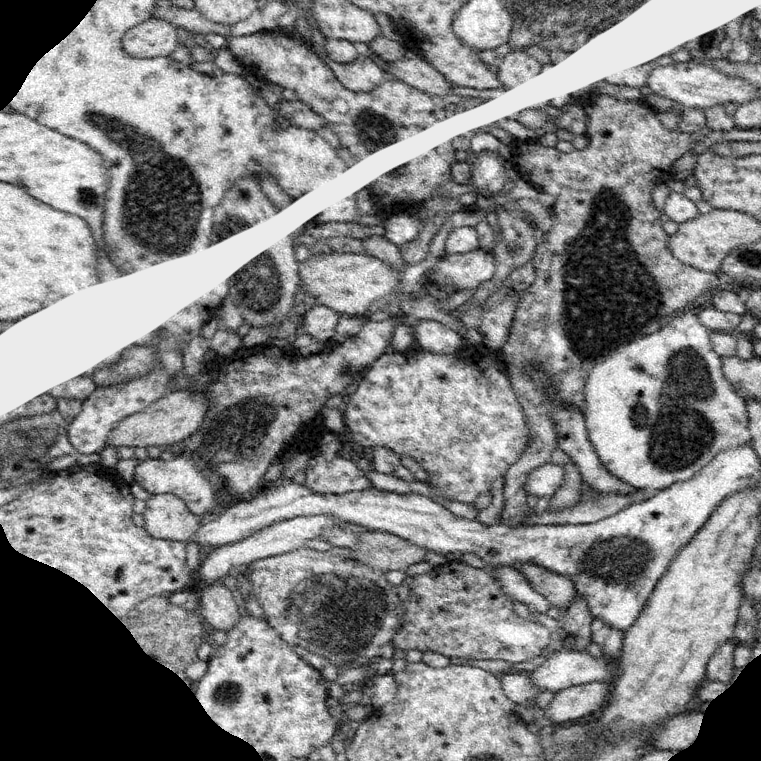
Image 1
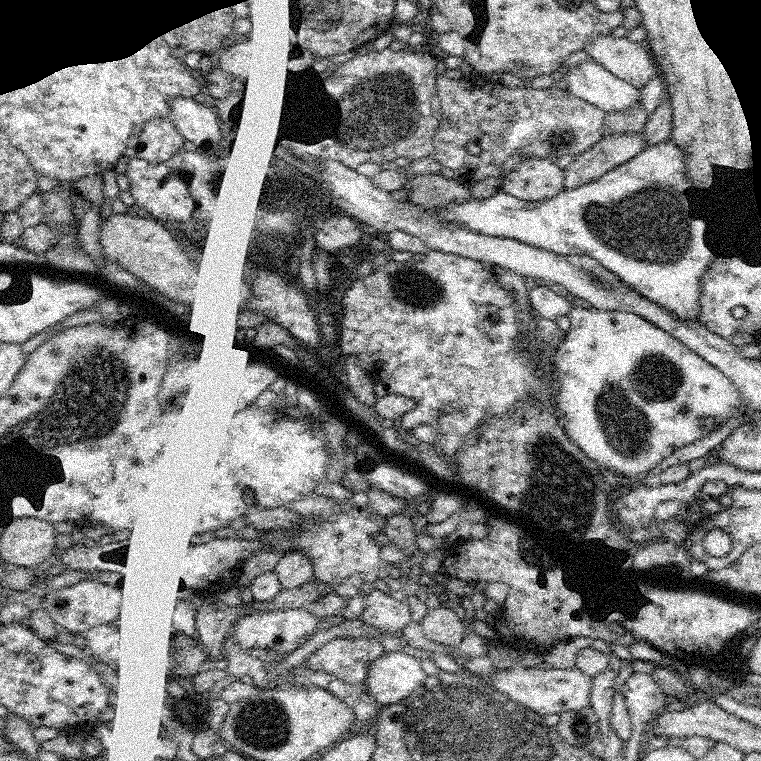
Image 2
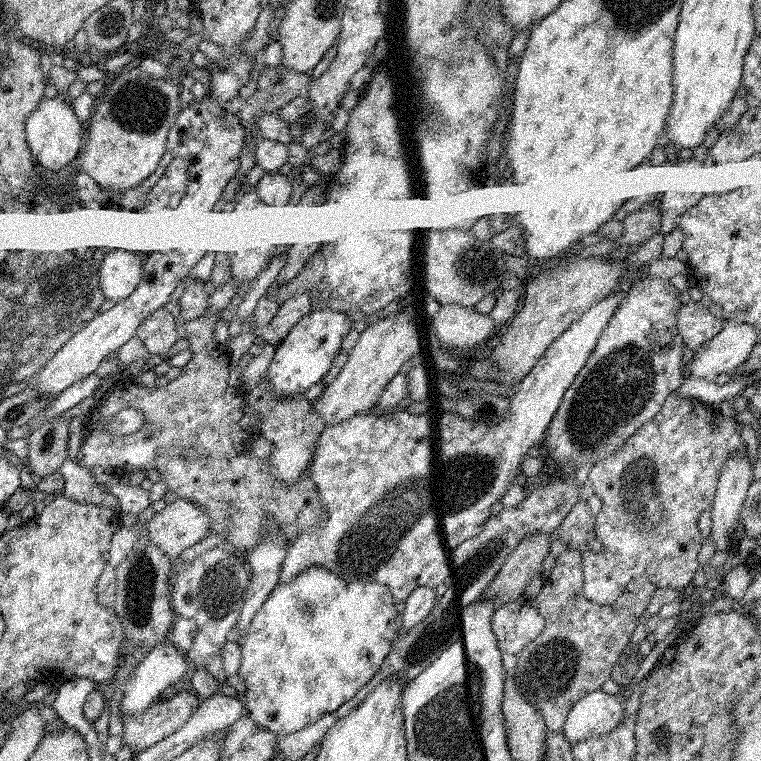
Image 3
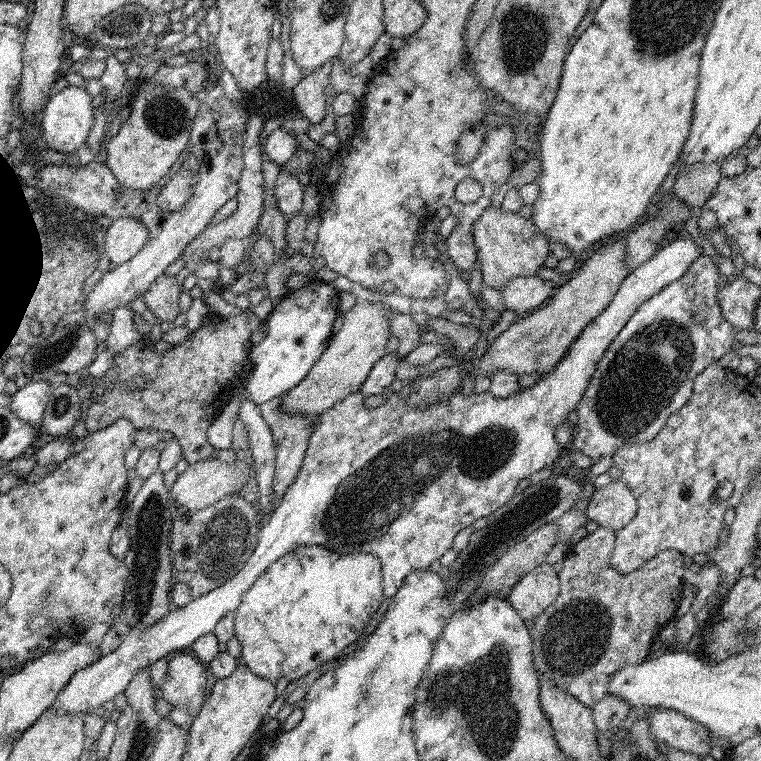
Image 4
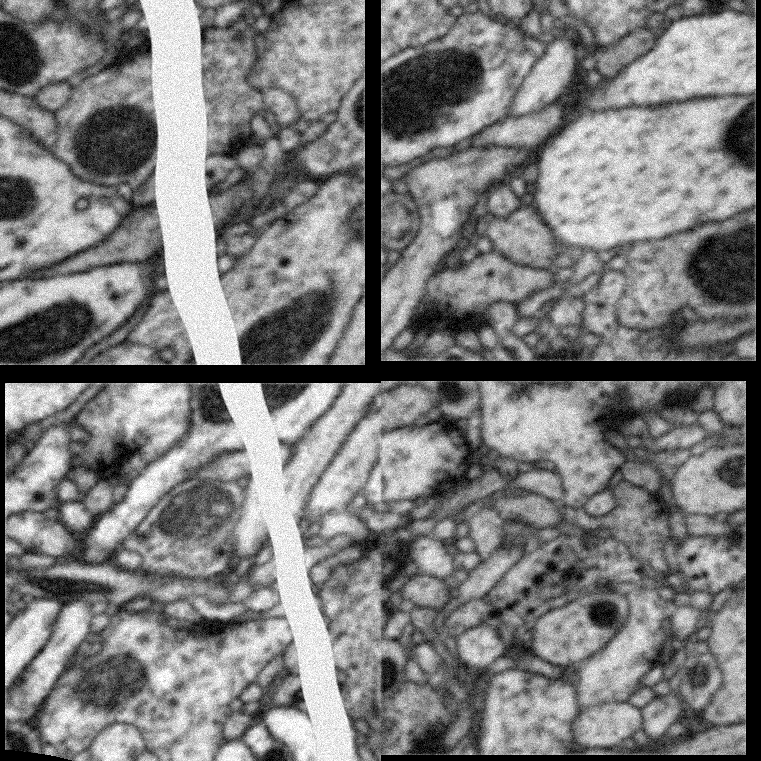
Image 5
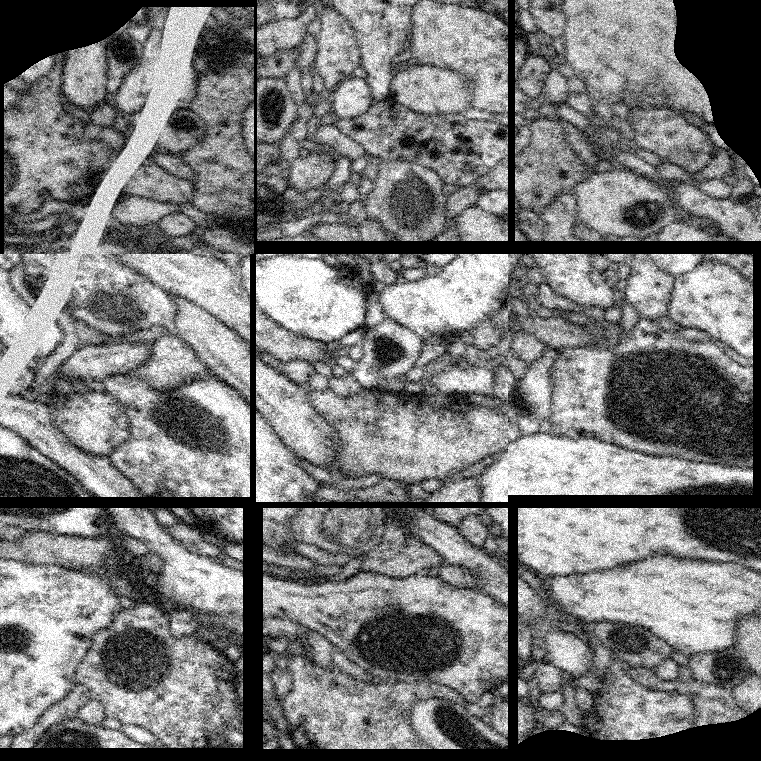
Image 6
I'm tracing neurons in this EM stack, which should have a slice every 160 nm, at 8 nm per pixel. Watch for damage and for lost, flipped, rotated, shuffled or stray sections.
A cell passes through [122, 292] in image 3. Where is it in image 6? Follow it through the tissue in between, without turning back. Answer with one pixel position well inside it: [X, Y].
[353, 98]

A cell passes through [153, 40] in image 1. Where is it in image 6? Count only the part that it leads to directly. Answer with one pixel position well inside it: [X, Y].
[647, 291]

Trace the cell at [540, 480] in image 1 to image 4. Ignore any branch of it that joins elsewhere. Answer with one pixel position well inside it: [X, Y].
[352, 760]

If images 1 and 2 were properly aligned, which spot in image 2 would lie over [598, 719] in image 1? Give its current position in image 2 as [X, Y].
[670, 66]

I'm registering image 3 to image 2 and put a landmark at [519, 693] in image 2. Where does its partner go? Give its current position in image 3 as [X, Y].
[64, 369]

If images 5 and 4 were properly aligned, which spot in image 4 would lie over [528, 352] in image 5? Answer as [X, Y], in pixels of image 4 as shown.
[399, 247]

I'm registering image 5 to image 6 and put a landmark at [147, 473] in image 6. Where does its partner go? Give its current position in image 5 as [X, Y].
[166, 325]

